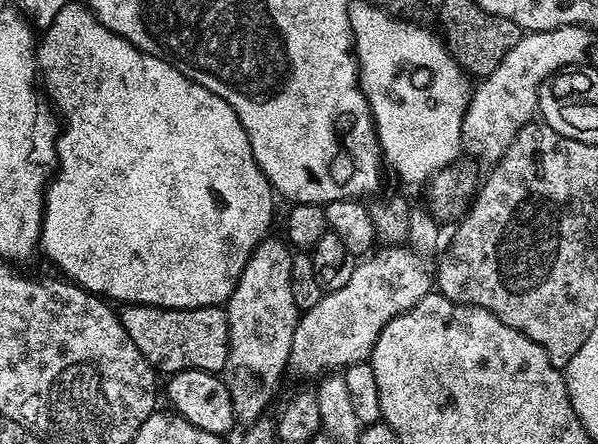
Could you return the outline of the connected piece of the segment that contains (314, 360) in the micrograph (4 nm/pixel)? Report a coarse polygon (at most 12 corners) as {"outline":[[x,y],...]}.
{"outline":[[407,246],[356,263],[300,315],[291,372],[364,363],[387,323],[432,291]]}

